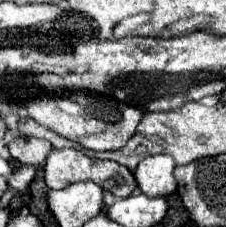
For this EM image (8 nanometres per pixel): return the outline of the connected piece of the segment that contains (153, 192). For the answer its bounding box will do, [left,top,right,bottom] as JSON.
[135,153,177,197]

